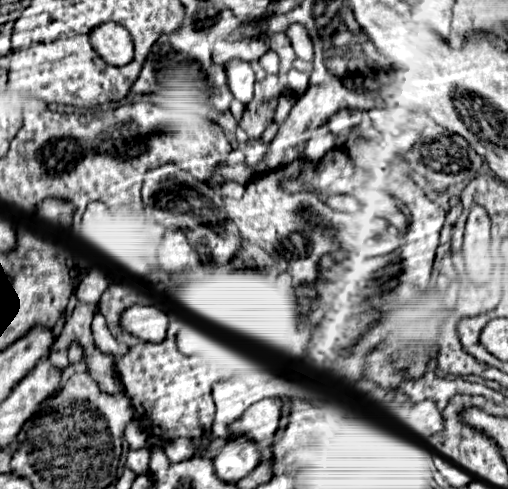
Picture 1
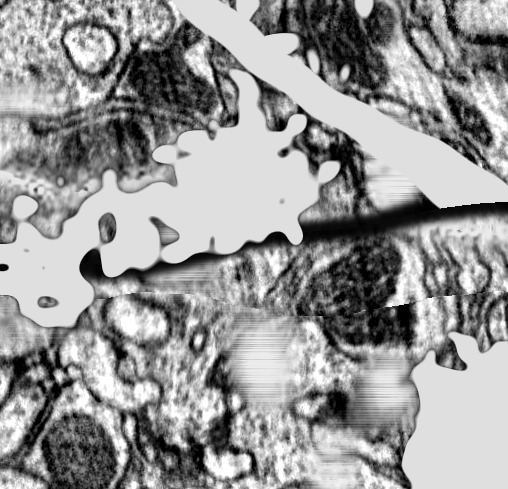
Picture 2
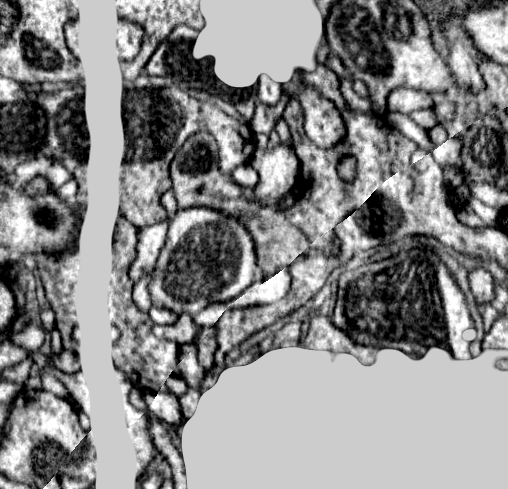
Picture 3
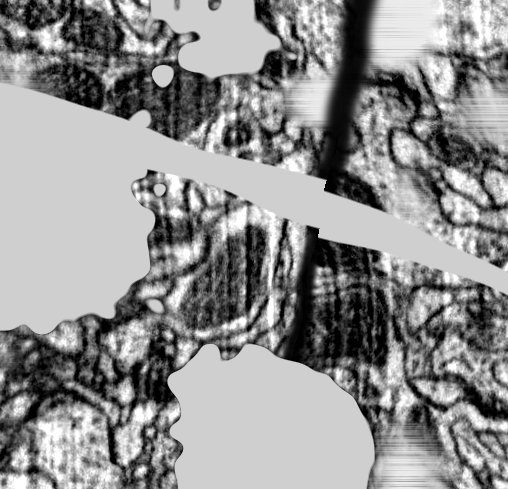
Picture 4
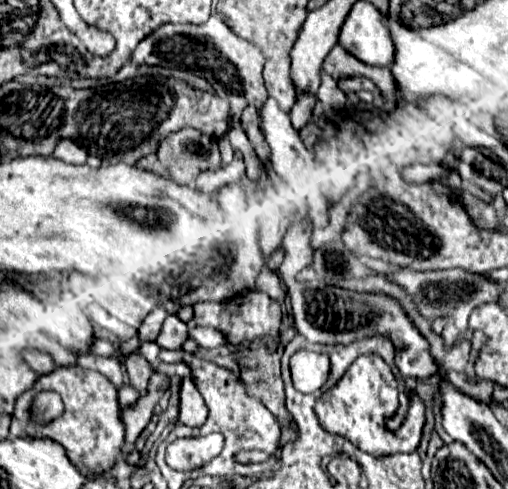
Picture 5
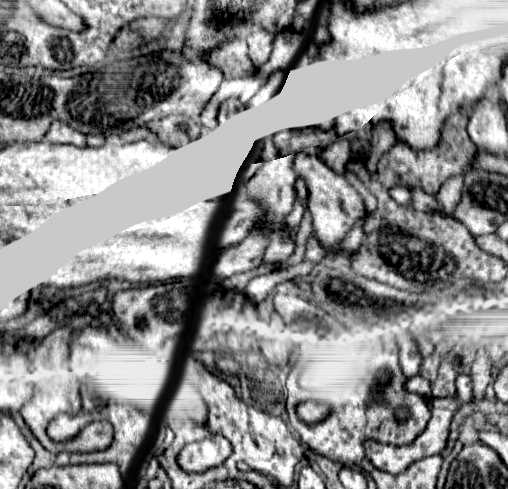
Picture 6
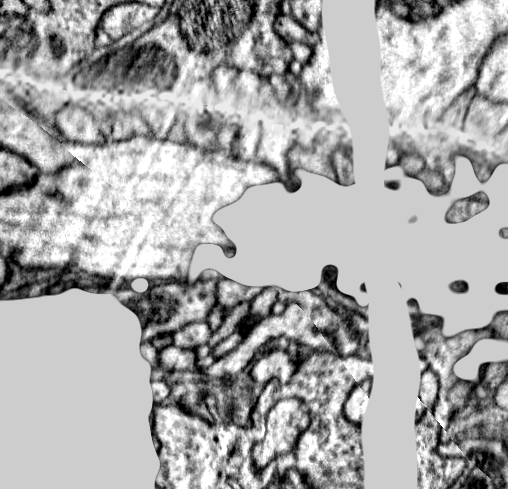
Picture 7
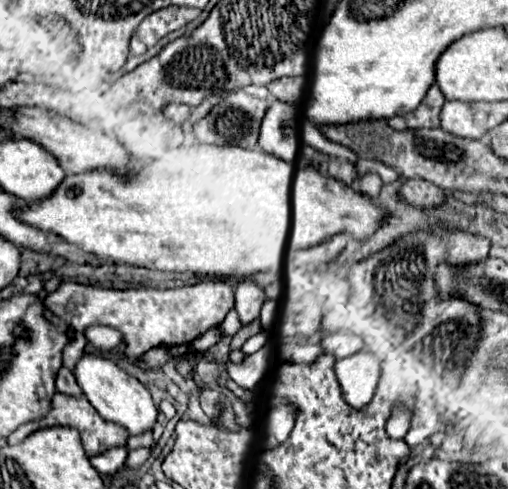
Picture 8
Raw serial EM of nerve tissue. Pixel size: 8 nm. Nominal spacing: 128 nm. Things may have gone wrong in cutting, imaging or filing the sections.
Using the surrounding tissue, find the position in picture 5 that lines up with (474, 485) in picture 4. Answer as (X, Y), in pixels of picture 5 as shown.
(507, 468)

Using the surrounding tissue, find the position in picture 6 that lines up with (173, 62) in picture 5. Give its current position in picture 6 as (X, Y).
(160, 50)

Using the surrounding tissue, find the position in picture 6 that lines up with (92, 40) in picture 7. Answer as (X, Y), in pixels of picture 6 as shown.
(102, 45)

